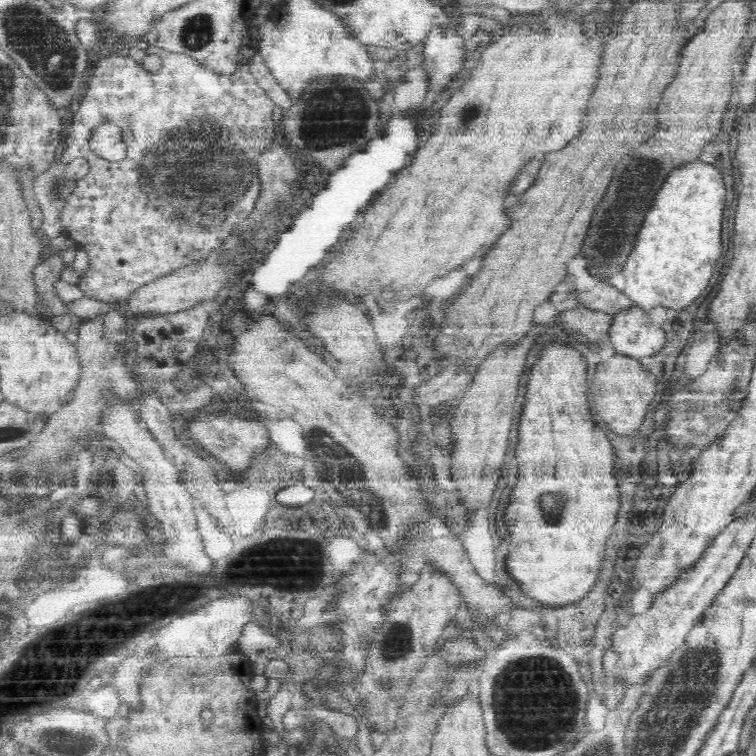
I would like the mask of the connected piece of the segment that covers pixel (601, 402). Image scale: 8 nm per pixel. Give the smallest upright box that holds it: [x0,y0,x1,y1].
[588,353,658,436]

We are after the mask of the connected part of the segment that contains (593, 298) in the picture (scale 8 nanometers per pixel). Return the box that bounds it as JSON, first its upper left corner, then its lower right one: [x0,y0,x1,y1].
[578,282,636,315]

